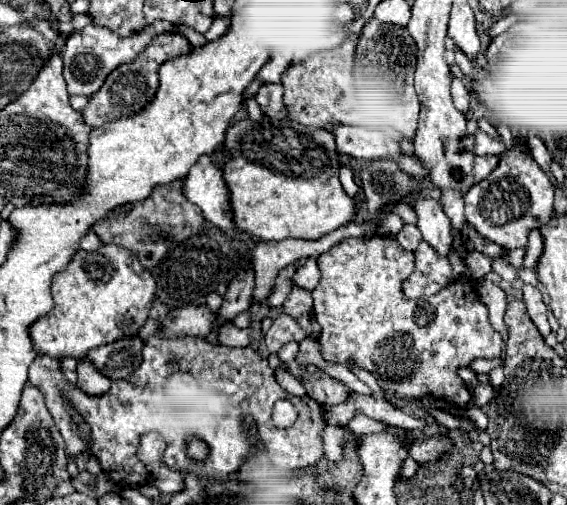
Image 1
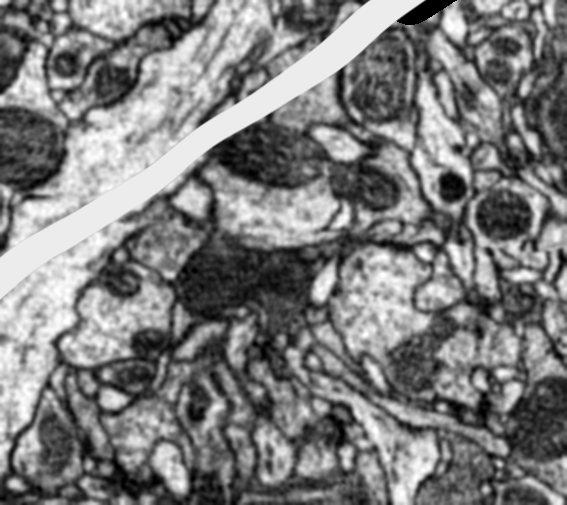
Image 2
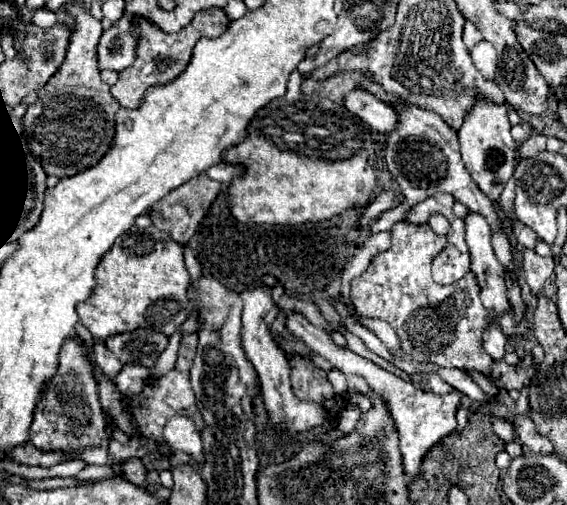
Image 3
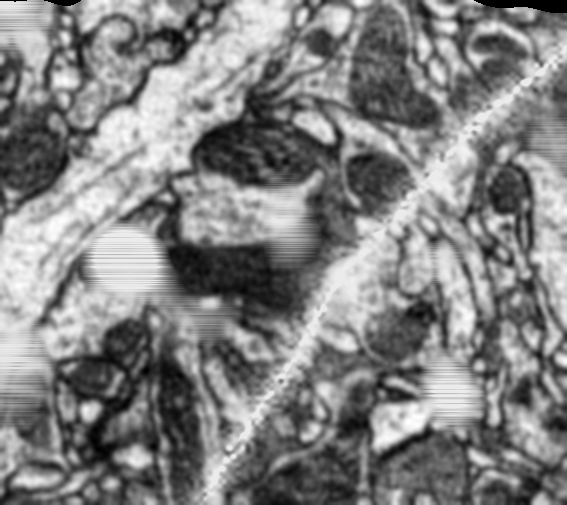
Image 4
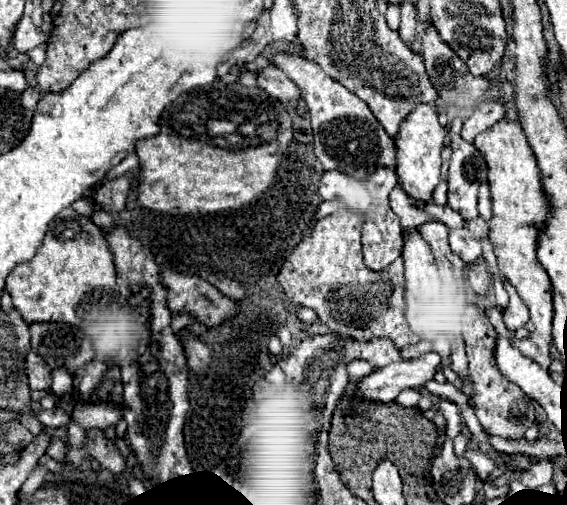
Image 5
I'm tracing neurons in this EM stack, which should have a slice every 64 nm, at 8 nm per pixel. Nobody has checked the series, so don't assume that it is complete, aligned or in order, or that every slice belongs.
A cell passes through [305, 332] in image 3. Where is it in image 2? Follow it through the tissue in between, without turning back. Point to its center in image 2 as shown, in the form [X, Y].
[410, 457]

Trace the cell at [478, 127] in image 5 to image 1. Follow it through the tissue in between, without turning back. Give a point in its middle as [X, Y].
[485, 165]

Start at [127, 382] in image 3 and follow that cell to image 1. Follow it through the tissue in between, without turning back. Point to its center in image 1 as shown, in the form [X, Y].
[92, 381]

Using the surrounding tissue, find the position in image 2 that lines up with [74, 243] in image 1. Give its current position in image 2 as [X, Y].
[96, 257]

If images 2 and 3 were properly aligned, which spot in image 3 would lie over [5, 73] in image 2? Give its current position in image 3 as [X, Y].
[61, 55]

